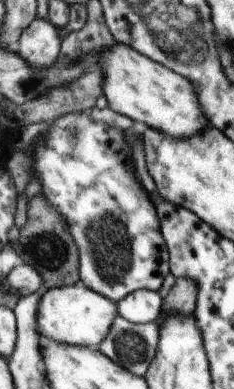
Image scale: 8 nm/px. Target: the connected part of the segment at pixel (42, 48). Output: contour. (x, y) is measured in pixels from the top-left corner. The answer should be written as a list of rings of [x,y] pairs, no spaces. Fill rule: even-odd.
[[[36,18],[20,36],[16,45],[18,55],[34,69],[44,71],[60,59],[58,28],[47,18]]]

